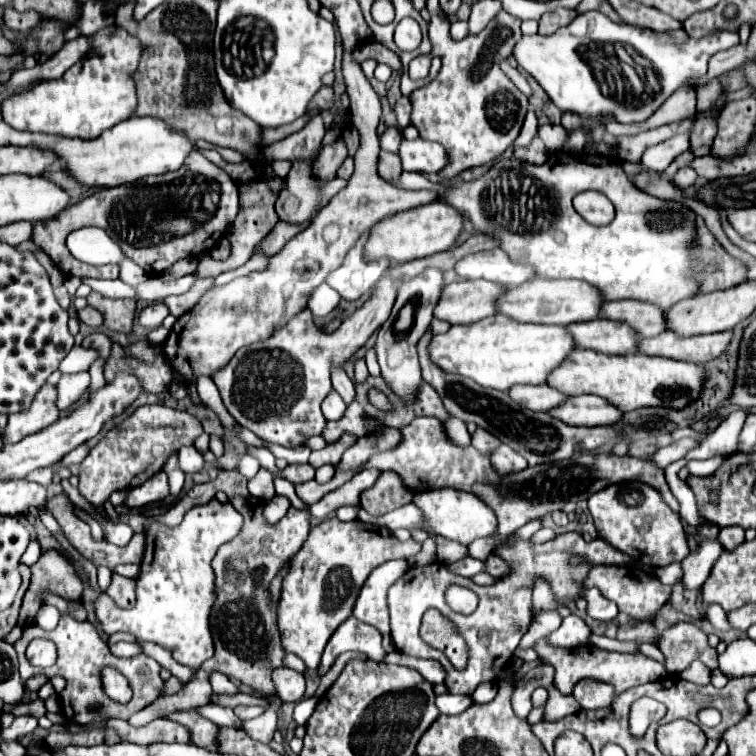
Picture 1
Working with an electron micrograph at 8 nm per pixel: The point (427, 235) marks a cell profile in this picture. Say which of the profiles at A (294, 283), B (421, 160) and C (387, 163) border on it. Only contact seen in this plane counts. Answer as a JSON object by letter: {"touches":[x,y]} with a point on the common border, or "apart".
{"A":{"touches":[403,211]},"B":"apart","C":"apart"}

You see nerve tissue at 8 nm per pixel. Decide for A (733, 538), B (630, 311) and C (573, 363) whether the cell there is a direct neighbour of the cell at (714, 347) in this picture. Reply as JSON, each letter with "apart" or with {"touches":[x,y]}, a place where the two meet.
{"A":"apart","B":{"touches":[654,335]},"C":{"touches":[670,358]}}

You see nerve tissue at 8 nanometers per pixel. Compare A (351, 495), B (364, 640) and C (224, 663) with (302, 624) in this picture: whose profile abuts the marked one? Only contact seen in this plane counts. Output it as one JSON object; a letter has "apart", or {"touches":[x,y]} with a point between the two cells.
{"A":{"touches":[325,518]},"B":{"touches":[329,639]},"C":{"touches":[278,628]}}

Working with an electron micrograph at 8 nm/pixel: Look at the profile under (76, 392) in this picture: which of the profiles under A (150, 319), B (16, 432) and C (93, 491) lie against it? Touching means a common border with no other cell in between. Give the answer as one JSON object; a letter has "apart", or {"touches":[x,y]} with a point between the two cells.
{"A":"apart","B":{"touches":[56,401]},"C":"apart"}

